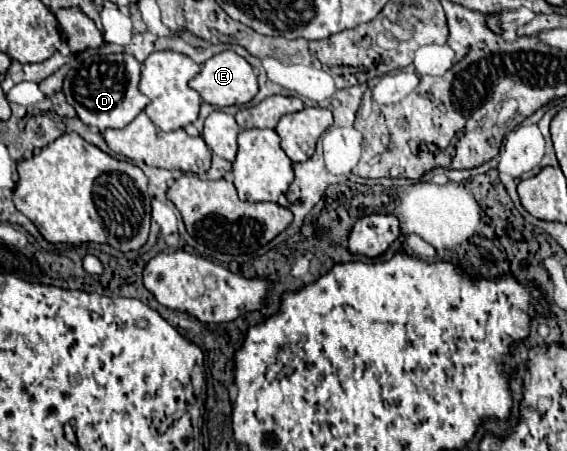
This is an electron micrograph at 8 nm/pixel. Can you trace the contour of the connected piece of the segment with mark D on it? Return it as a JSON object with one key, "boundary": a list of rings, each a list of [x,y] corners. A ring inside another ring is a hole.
{"boundary":[[[92,54],[80,64],[80,68],[68,72],[64,80],[66,102],[86,126],[100,132],[106,128],[124,128],[148,106],[148,98],[138,90],[140,68],[142,64],[130,54]]]}

